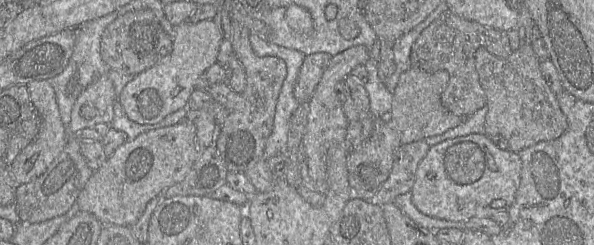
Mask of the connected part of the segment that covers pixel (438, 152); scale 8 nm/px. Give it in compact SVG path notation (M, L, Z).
M484 133L448 139L430 146L420 161L410 191L412 203L421 213L441 220L466 222L472 217L491 218L498 212L508 211L513 204L520 183L521 168L518 153L501 150Z

